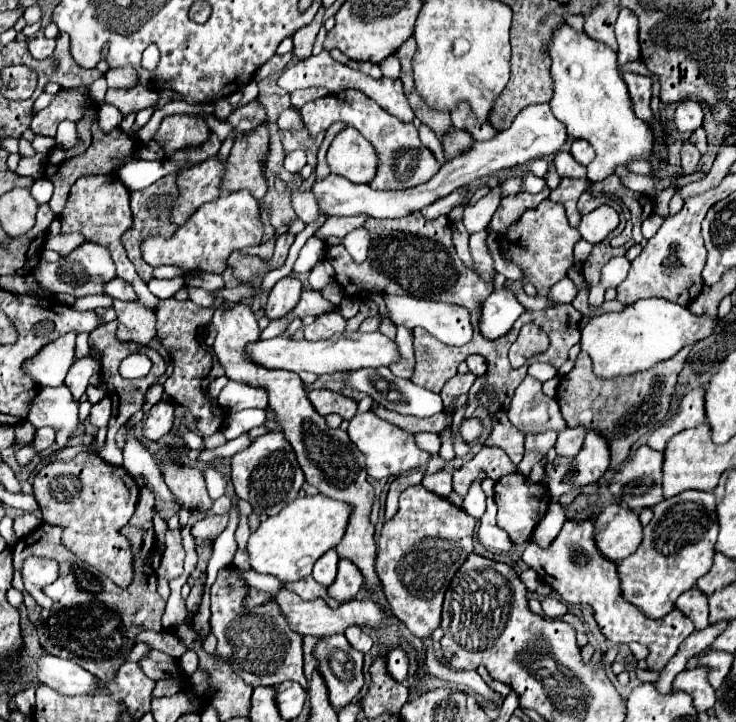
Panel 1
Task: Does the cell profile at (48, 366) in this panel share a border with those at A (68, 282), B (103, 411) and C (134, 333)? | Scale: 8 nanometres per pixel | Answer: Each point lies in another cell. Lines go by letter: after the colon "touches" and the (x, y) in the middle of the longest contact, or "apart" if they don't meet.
A: apart
B: apart
C: apart

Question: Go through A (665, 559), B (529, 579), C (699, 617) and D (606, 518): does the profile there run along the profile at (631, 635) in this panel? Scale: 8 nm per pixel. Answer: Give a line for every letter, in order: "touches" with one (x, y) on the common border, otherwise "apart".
A: touches (633, 603)
B: touches (535, 573)
C: touches (687, 616)
D: touches (598, 545)

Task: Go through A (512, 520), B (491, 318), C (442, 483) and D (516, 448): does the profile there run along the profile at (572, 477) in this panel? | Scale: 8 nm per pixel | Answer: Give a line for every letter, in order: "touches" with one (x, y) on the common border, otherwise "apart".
A: touches (549, 493)
B: apart
C: apart
D: apart

